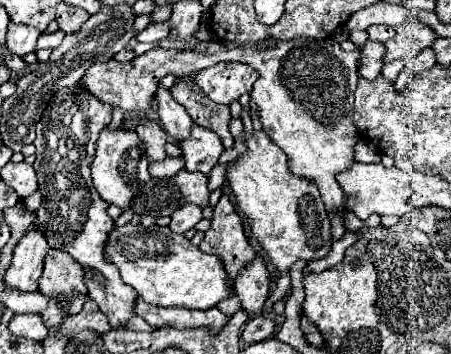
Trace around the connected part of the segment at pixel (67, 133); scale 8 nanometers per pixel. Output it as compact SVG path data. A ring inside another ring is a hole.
M80 82L70 88L58 90L48 102L42 118L36 124L36 162L38 188L42 190L42 206L36 212L36 226L44 232L50 248L68 252L84 268L84 282L88 296L108 316L112 328L120 328L132 318L132 304L136 294L128 284L120 280L116 264L106 258L108 234L114 228L114 220L106 214L110 206L104 202L96 188L92 188L90 162L94 156L94 144L100 130L112 120L112 106L100 102ZM94 272L104 276L104 284L94 278Z

